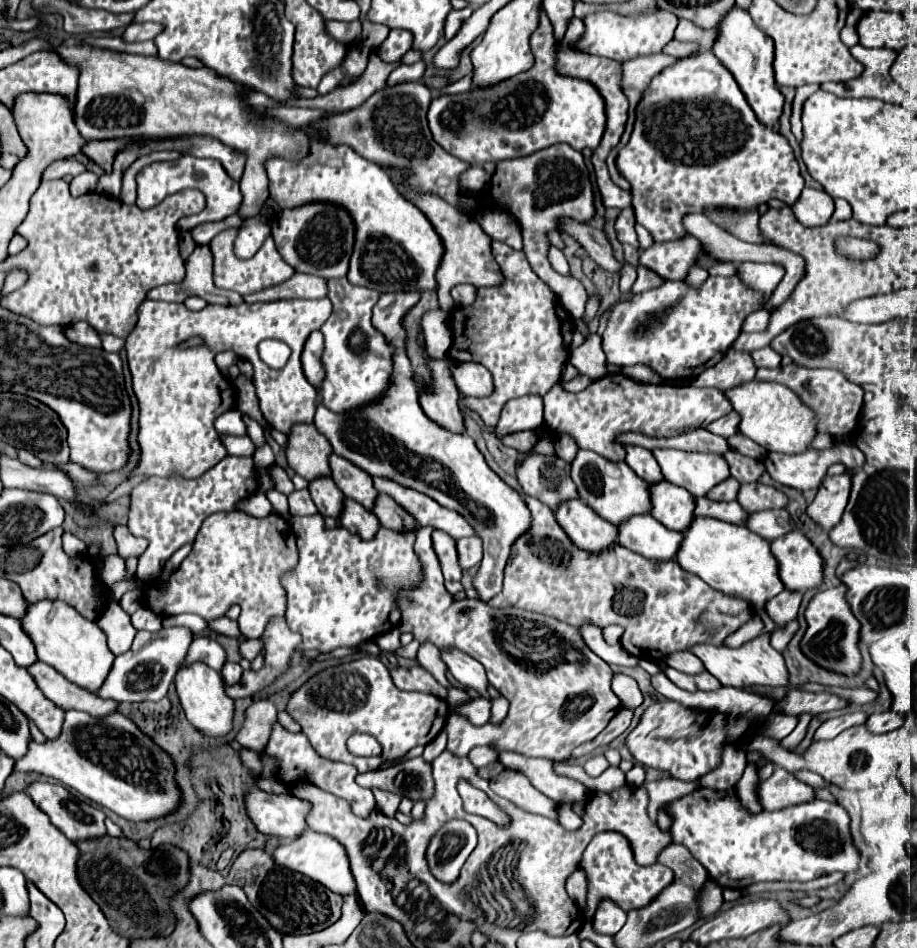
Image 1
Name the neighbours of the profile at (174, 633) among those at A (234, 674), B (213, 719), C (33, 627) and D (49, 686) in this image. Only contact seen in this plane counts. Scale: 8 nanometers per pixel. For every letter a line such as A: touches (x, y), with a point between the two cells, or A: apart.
A: apart
B: touches (176, 671)
C: touches (107, 675)
D: touches (106, 699)

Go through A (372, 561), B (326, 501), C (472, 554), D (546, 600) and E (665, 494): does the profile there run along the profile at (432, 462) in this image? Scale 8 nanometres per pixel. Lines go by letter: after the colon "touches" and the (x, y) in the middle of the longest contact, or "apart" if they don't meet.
A: apart
B: apart
C: touches (482, 548)
D: touches (512, 544)
E: apart

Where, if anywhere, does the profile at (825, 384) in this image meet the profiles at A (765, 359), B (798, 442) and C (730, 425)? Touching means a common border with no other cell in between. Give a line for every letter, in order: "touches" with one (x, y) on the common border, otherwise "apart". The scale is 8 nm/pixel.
A: touches (769, 367)
B: touches (796, 395)
C: apart

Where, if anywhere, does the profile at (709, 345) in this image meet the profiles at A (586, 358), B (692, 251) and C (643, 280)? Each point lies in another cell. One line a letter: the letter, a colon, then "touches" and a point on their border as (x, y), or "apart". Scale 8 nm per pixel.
A: touches (603, 351)
B: touches (674, 280)
C: touches (647, 289)

